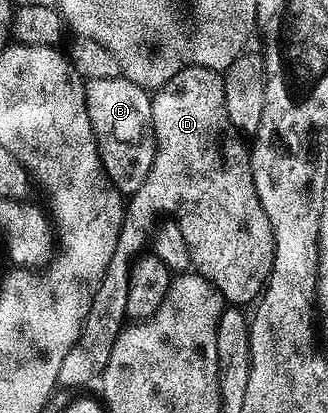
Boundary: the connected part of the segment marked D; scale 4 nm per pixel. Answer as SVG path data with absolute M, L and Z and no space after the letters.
M184 66L164 86L154 91L151 99L153 108L153 130L155 132L155 159L145 184L135 194L126 199L123 211L121 232L117 236L117 248L109 268L93 296L89 316L83 325L77 344L69 350L69 356L61 362L59 386L87 386L98 379L113 356L113 344L117 336L125 329L128 321L127 305L131 287L131 267L136 259L148 249L156 229L158 214L167 213L172 219L181 220L183 235L189 244L192 255L197 256L197 270L203 277L221 292L224 303L234 304L240 308L254 303L263 293L267 278L273 268L273 228L261 200L257 200L257 188L253 184L248 149L243 146L240 135L229 124L229 112L225 112L225 88L223 76L218 70L200 66Z

